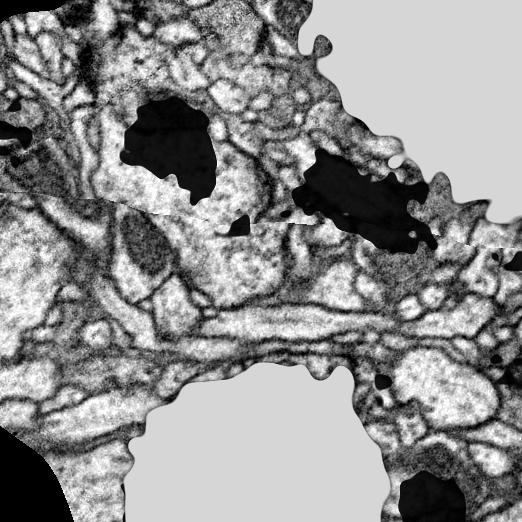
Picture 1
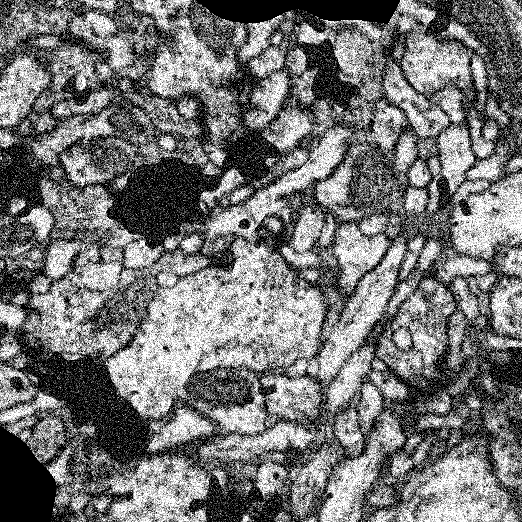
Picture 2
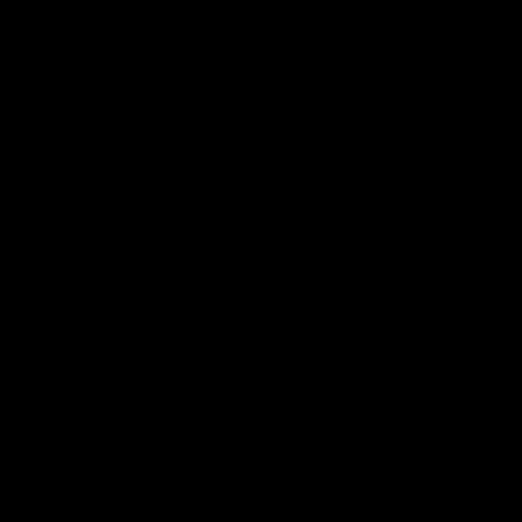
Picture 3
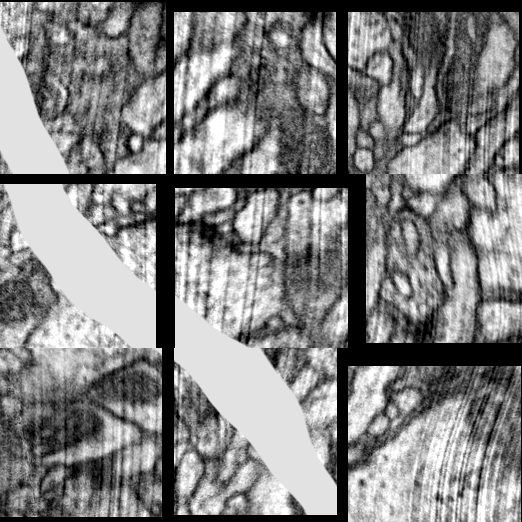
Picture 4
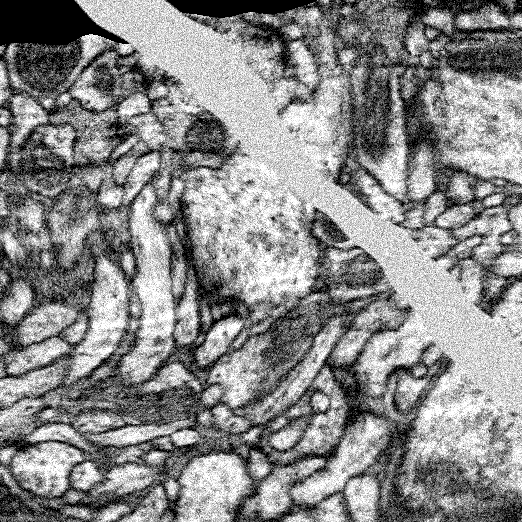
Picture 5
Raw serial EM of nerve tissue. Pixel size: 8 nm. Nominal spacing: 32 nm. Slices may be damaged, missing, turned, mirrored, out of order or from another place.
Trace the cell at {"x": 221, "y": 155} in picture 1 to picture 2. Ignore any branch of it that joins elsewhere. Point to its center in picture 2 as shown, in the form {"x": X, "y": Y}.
{"x": 232, "y": 301}

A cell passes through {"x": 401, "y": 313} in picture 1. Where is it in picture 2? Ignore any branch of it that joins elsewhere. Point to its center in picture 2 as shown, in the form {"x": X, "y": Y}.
{"x": 416, "y": 198}

